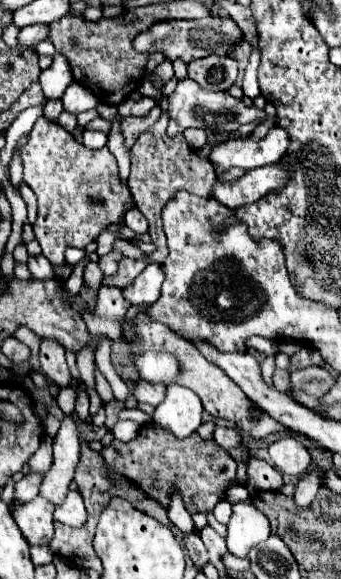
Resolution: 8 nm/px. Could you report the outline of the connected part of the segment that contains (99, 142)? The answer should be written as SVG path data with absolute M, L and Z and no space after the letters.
M89 129L83 131L83 145L85 147L89 147L89 149L101 149L101 147L105 147L105 143L107 143L107 135L105 133L101 133L101 131L89 131Z

